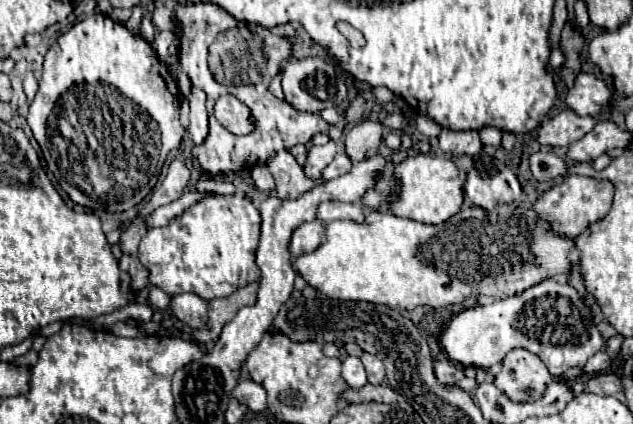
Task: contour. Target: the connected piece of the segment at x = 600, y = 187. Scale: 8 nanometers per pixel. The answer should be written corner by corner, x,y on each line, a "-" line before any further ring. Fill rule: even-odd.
570,174
564,178
562,184
556,184
548,192
544,192
536,200
534,210
538,210
542,218
550,220
554,230
558,230
562,236
578,238
590,222
596,222
608,214
612,206
612,198
614,198
614,184
610,180
596,180
588,176

